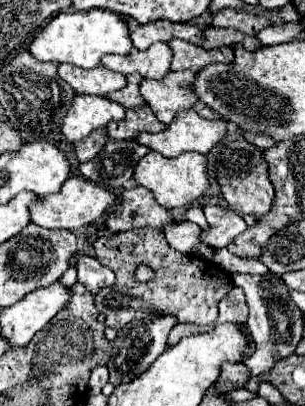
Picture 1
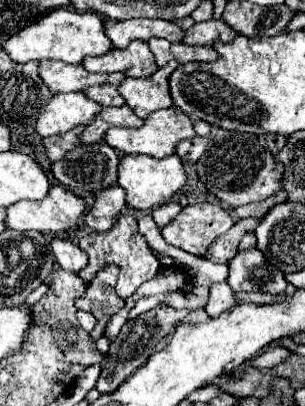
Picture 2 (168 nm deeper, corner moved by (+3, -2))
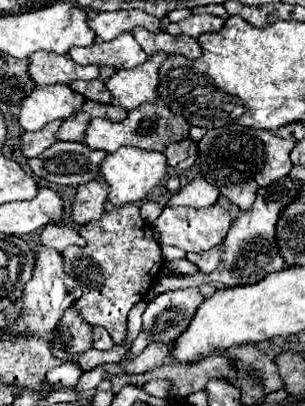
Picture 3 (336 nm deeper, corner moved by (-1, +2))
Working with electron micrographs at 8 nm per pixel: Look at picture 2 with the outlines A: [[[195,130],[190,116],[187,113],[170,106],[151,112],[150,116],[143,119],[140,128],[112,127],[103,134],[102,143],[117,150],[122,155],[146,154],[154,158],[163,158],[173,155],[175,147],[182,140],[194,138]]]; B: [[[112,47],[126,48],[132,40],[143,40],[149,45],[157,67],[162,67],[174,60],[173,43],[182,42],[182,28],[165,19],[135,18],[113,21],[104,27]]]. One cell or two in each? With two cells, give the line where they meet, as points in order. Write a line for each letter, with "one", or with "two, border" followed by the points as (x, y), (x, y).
A: one
B: two, border (145, 40), (155, 36), (162, 37), (172, 43)

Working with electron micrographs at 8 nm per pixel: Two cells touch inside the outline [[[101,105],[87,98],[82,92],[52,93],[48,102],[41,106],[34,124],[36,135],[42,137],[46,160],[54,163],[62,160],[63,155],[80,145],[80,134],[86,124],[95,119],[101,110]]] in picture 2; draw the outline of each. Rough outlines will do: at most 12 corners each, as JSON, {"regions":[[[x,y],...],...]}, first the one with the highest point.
{"regions":[[[83,91],[52,93],[37,114],[46,138],[85,127],[101,108]],[[84,127],[42,138],[46,160],[54,163],[80,145]]]}

